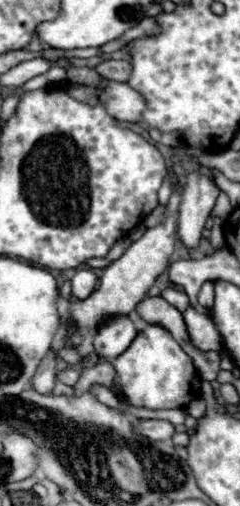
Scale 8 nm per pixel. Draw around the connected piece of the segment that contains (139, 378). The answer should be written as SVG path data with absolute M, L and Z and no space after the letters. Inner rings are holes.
M147 325L138 332L135 341L125 353L115 357L115 379L113 389L133 407L145 409L177 409L187 407L199 397L201 379L193 367L191 357L177 345L169 331L159 325Z

